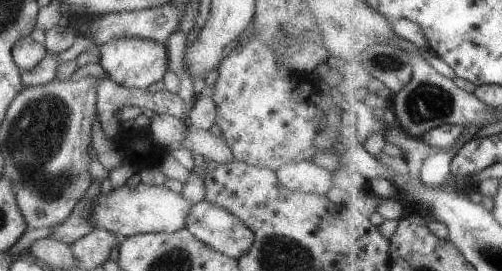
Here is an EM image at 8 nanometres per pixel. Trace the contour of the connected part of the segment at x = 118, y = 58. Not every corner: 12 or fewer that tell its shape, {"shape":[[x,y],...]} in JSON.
{"shape":[[124,38],[100,46],[107,78],[147,89],[170,70],[167,45]]}

